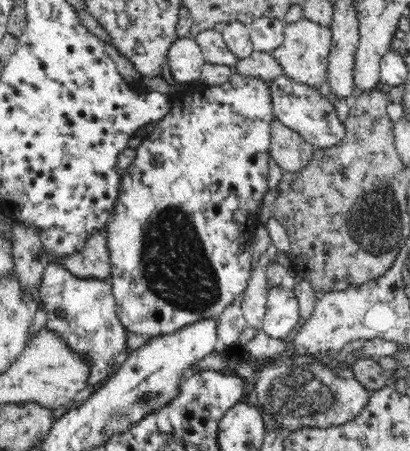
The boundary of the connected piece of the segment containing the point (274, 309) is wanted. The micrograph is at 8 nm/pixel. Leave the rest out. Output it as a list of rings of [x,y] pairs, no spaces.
[[[287,287],[268,289],[268,301],[261,326],[271,338],[283,340],[301,320],[297,298]]]

